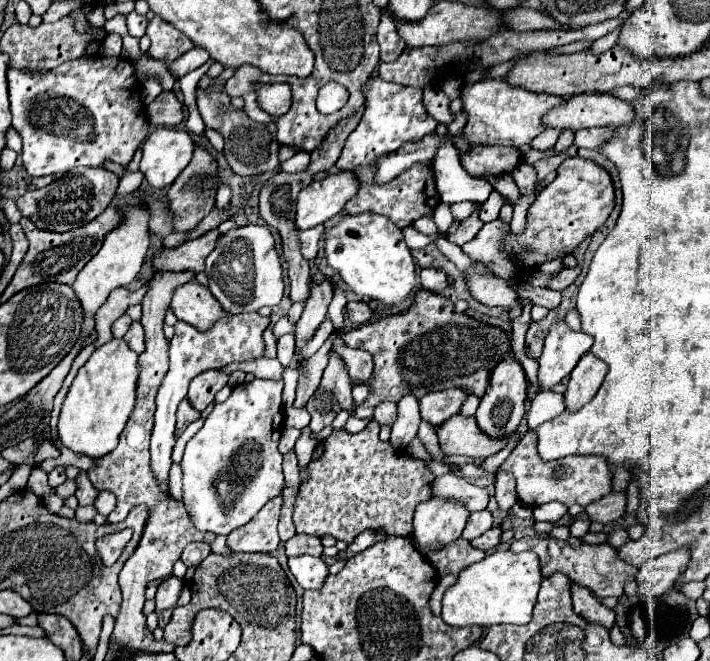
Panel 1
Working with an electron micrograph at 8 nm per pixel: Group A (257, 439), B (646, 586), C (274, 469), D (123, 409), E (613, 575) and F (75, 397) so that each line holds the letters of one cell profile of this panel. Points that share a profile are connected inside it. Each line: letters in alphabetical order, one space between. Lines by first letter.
A C
B
D F
E

